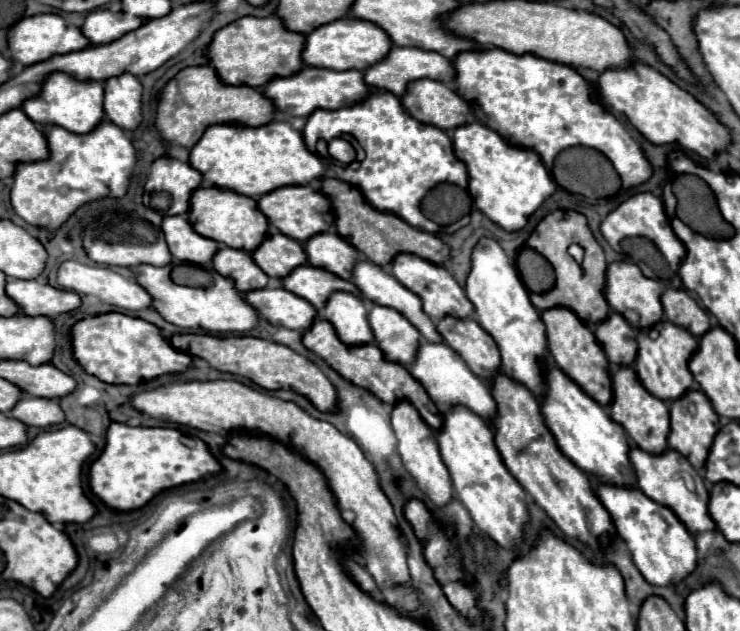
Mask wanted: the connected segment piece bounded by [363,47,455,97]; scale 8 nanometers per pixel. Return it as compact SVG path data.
M393 47L385 55L385 59L381 59L379 63L375 63L369 69L363 71L363 79L369 87L385 89L385 91L391 91L393 95L401 97L405 93L407 83L411 83L415 79L439 79L441 83L451 85L453 79L455 79L453 71L455 69L453 69L451 61L441 57L439 53L429 53L429 51L423 51L423 49L397 49L397 47Z

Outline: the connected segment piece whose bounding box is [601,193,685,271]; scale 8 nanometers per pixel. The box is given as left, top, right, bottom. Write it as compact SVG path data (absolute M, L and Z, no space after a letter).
M637 193L637 195L631 195L629 199L625 199L617 209L613 209L601 221L601 233L615 251L619 251L619 241L623 237L647 237L647 239L651 239L657 245L657 249L663 253L663 257L667 259L667 263L673 271L679 269L679 263L685 257L685 247L681 245L681 241L671 231L671 225L669 225L665 211L663 211L661 199L657 199L651 193Z

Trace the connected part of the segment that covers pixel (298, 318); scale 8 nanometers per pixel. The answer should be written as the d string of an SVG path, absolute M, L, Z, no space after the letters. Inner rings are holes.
M257 289L245 293L245 301L271 325L305 331L311 327L317 311L309 301L289 293L287 289Z

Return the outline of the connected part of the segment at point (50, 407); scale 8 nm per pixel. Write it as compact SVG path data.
M23 395L17 401L17 405L9 411L9 415L33 427L49 427L65 419L57 399L41 399L41 397L31 397L31 395Z

